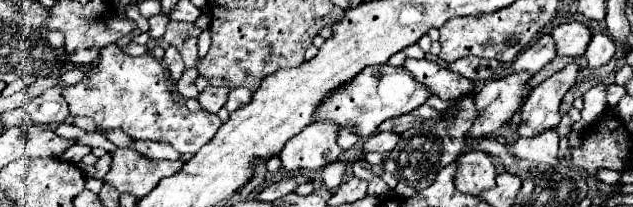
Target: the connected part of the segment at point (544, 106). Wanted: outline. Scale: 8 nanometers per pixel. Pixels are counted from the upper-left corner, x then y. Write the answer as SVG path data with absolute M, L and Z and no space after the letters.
M569 64L561 72L541 82L521 106L521 122L517 126L517 136L537 136L547 128L557 128L561 114L559 104L565 92L575 84L579 66Z

